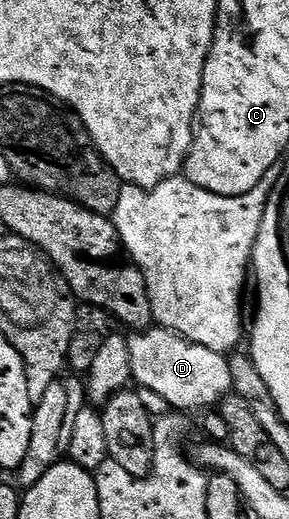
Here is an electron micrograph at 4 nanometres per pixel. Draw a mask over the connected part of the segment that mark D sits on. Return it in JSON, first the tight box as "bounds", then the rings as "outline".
{"bounds":[128,325,231,412],"outline":[[[157,325],[131,334],[128,340],[133,382],[138,382],[137,386],[143,392],[151,391],[156,398],[175,407],[178,410],[175,412],[201,412],[213,408],[231,394],[230,360],[223,352],[204,349],[204,345],[196,345],[182,335],[177,335],[175,331],[167,331]]]}

